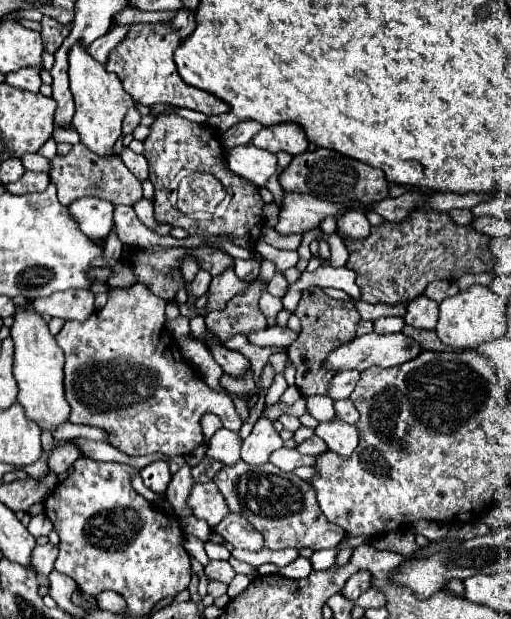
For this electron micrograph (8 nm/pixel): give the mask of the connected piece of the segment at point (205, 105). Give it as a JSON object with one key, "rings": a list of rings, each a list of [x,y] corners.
{"rings":[[[136,23],[130,27],[130,33],[126,39],[108,55],[106,69],[116,73],[124,85],[124,91],[130,93],[138,103],[142,105],[154,105],[154,103],[168,103],[174,107],[186,107],[194,111],[202,111],[206,115],[222,115],[228,113],[230,107],[222,103],[216,95],[210,95],[208,91],[196,89],[186,85],[174,63],[174,51],[180,45],[180,35],[164,23]]]}

